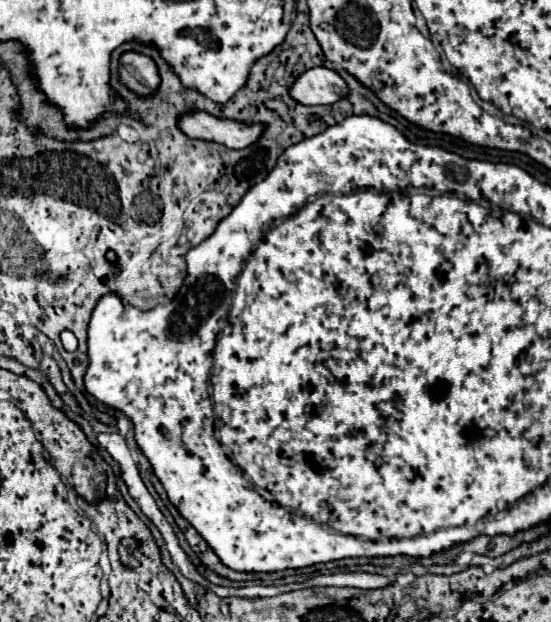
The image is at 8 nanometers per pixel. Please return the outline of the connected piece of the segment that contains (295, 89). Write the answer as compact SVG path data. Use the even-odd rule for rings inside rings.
M310 68L290 86L290 96L304 106L334 104L348 94L346 82L328 68Z

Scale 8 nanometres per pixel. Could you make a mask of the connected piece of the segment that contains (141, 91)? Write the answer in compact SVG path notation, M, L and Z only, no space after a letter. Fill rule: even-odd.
M124 52L120 56L118 78L130 92L142 98L152 96L160 86L160 74L156 62L150 56L138 52Z

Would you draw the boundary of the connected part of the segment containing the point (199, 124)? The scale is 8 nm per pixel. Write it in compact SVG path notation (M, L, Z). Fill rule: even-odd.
M192 110L192 112L180 114L178 126L190 138L212 140L212 142L224 144L234 150L254 144L256 136L260 136L260 124L248 126L248 124L236 122L236 120L216 118L202 110Z

